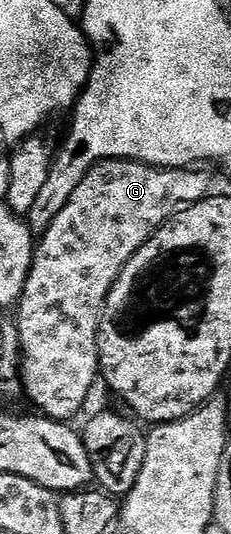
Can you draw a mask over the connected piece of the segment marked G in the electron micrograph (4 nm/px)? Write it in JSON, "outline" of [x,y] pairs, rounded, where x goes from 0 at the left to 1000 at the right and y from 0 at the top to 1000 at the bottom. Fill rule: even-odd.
{"outline":[[[485,296],[450,300],[381,320],[377,328],[333,345],[316,367],[264,390],[264,397],[238,401],[229,419],[182,433],[152,464],[152,483],[134,489],[134,515],[117,521],[117,530],[100,539],[100,556],[74,573],[74,601],[87,625],[87,652],[100,663],[91,717],[100,730],[117,736],[117,745],[156,760],[173,777],[234,783],[247,790],[303,792],[307,783],[338,785],[346,768],[368,757],[368,745],[381,740],[385,727],[403,721],[411,706],[429,697],[429,601],[446,596],[446,579],[463,567],[472,547],[506,524],[506,517],[558,494],[558,487],[589,472],[632,457],[645,448],[680,436],[753,401],[792,391],[797,386],[827,386],[840,378],[866,378],[870,373],[900,369],[918,361],[913,333],[892,326],[879,315],[797,315],[784,318],[710,318],[701,311],[636,311],[623,303],[541,303],[528,296]]]}

